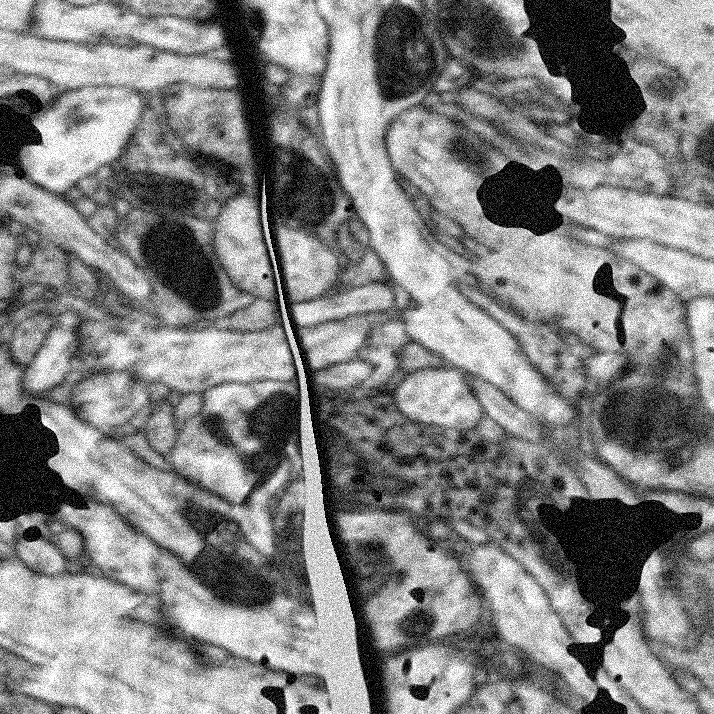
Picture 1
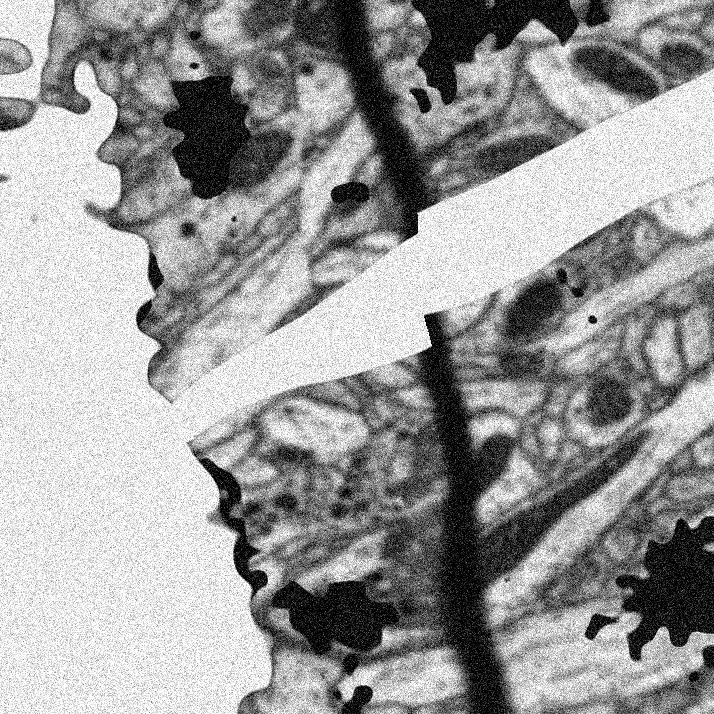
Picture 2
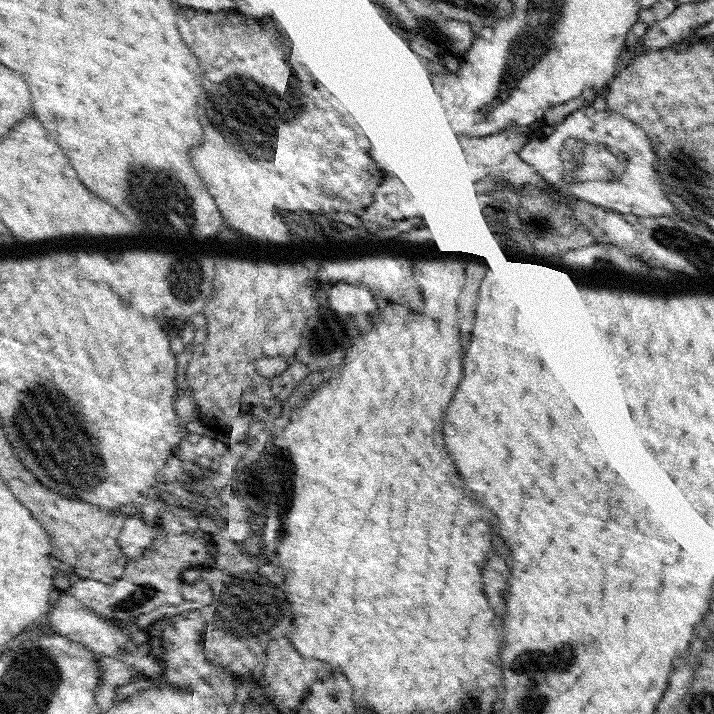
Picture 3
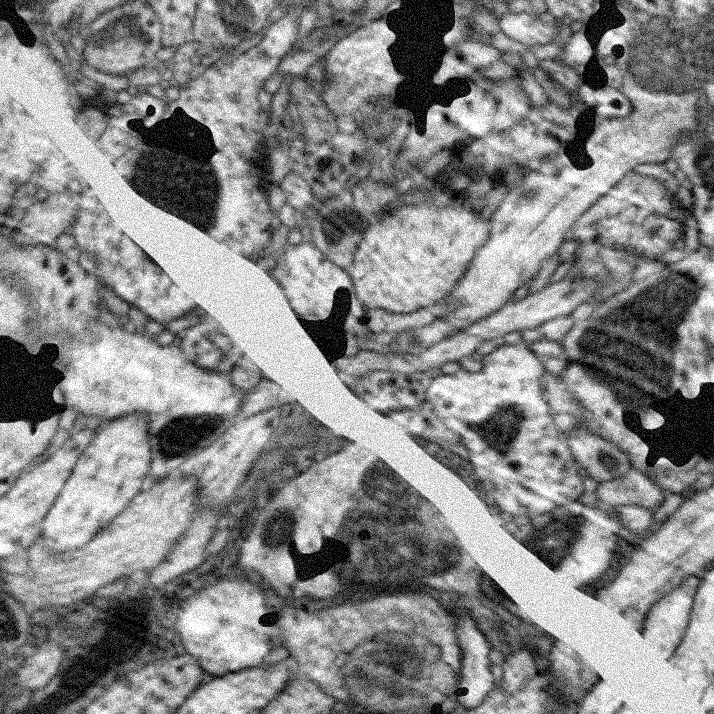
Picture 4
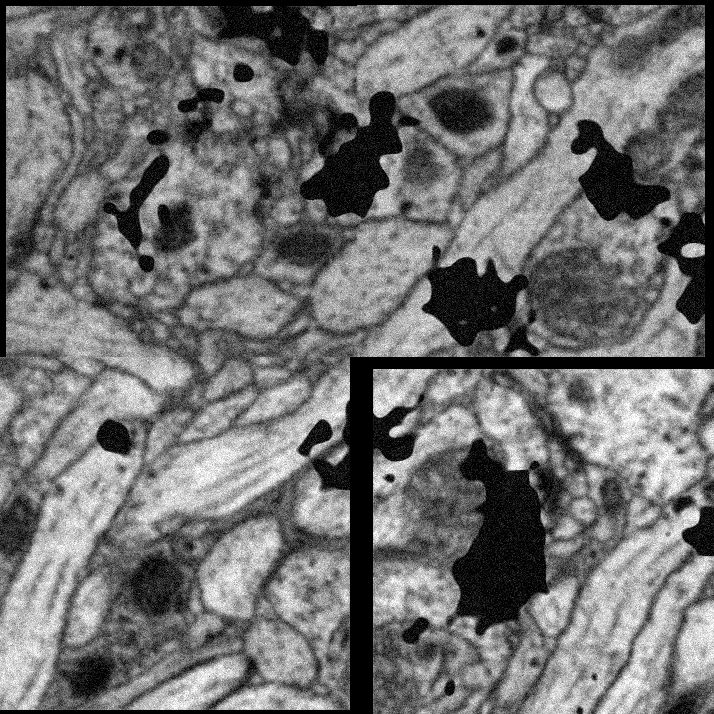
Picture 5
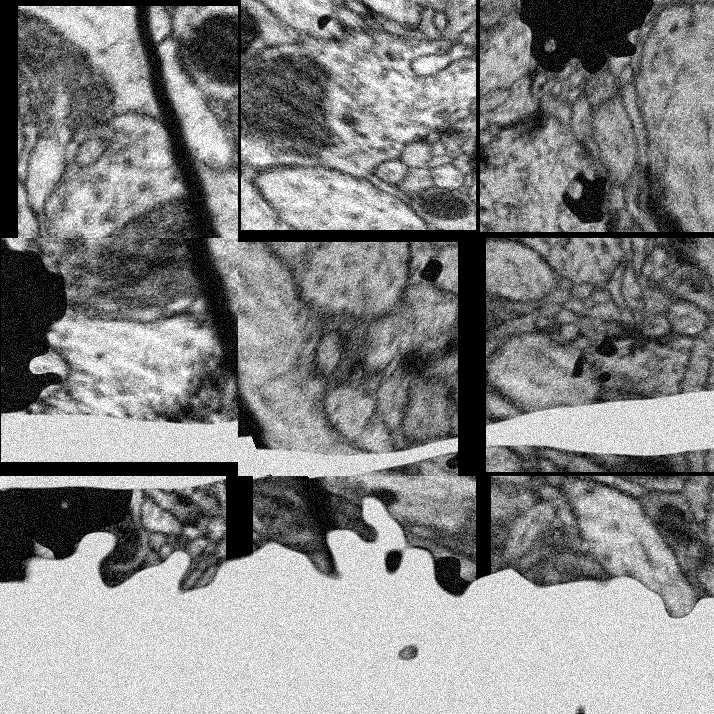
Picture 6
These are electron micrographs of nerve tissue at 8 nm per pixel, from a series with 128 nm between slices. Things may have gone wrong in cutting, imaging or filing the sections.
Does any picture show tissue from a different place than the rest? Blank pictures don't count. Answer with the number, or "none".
3

